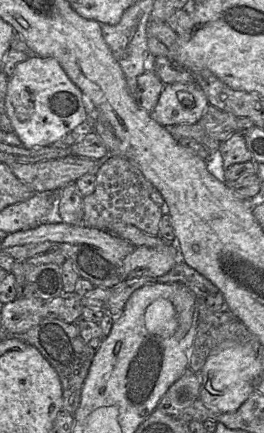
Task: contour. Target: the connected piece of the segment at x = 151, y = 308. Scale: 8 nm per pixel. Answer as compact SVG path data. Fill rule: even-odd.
M167 299L150 303L144 314L144 322L147 331L163 337L173 336L178 327L177 313Z

